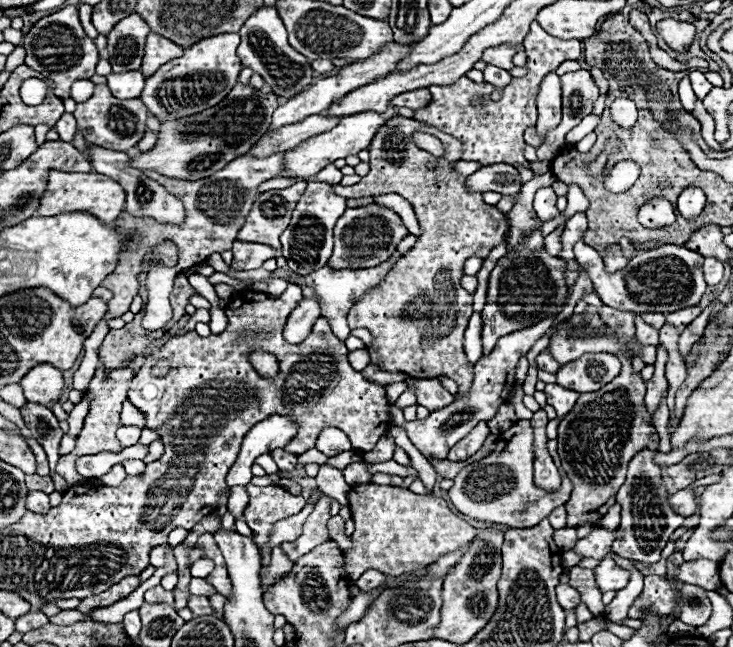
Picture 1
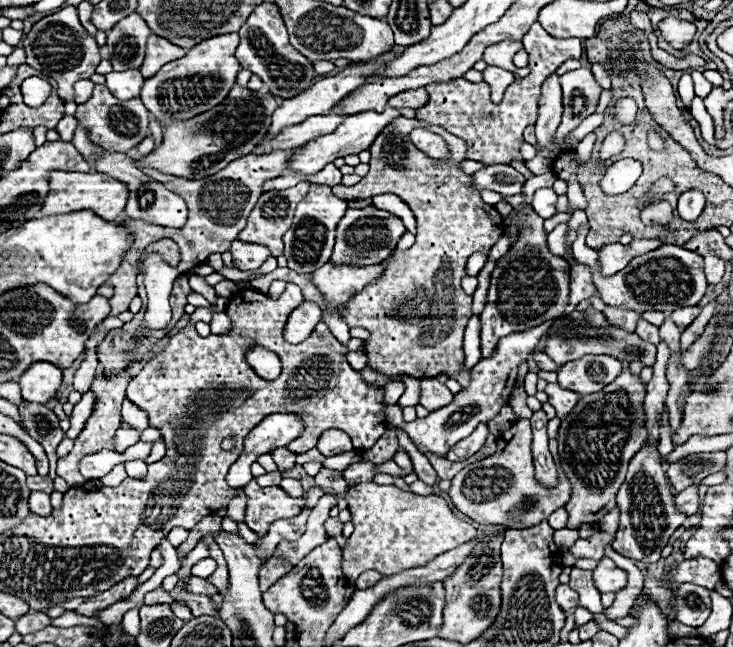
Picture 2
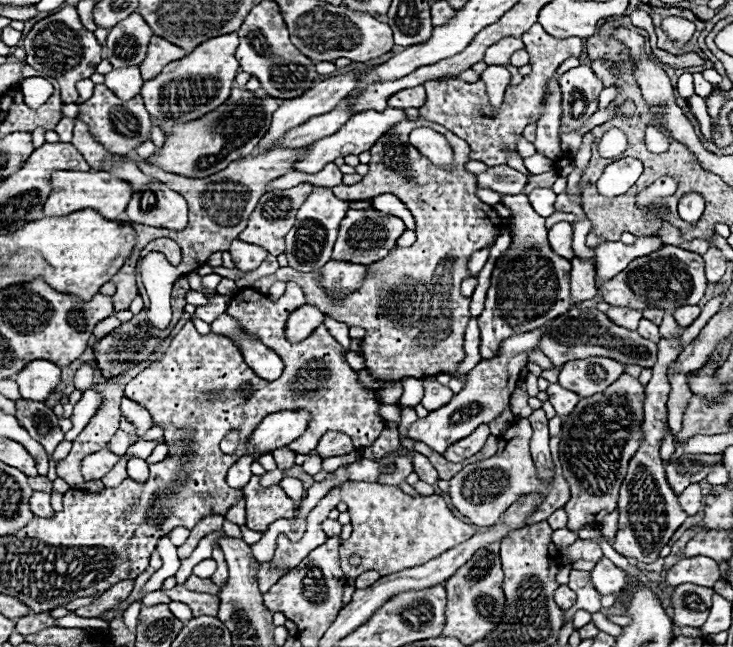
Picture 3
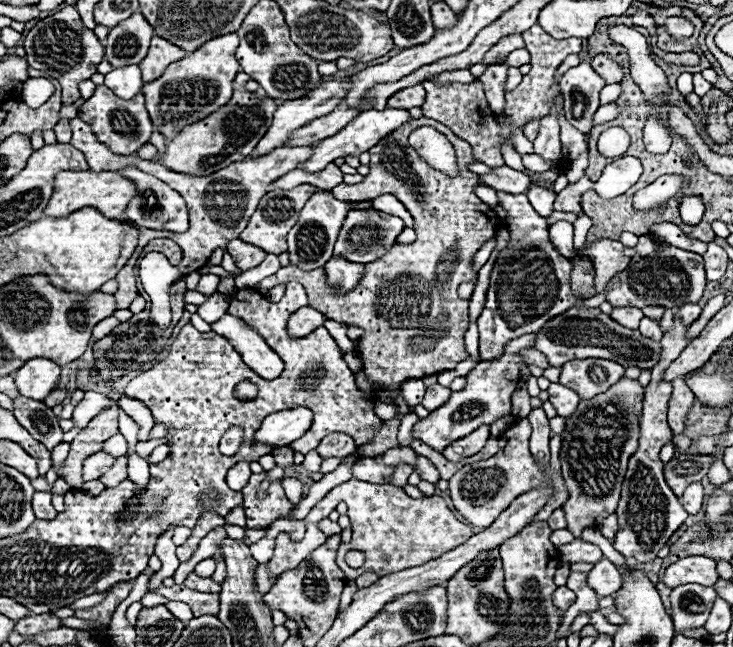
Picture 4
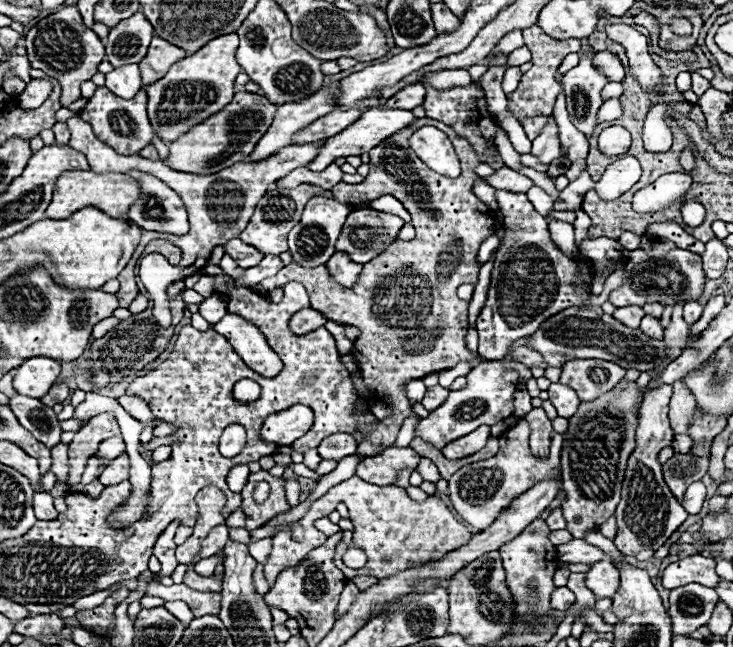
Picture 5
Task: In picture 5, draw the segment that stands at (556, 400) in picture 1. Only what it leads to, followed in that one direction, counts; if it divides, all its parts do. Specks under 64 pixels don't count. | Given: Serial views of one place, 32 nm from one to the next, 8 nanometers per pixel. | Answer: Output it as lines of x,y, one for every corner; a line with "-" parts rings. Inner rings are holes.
558,382
558,384
550,384
548,394
550,394
550,402
558,410
558,416
570,418
570,416
576,414
576,408
580,404
580,398
574,394
574,390
570,390
568,386
562,386

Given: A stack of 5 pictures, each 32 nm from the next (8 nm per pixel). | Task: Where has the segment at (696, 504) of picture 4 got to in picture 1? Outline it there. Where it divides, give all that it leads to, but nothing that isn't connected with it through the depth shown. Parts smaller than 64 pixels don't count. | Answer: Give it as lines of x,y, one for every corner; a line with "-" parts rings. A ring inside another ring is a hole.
678,490
676,494
668,496
668,502
672,510
680,516
692,516
696,512
696,500
694,500
692,490

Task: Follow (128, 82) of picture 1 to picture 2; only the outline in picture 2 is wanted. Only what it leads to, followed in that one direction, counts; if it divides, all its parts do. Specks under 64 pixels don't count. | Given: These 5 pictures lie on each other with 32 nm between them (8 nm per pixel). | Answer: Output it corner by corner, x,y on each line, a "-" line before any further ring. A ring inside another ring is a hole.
124,70
124,72
110,72
106,74
106,86
110,92
120,100
138,98
144,86
144,78
140,70

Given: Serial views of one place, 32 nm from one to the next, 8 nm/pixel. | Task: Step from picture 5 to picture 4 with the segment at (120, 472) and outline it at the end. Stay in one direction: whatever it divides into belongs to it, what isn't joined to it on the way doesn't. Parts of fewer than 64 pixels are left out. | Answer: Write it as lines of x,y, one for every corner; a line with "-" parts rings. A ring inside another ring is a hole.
122,456
122,458
118,458
116,462
114,462
114,466
100,478
106,486
118,486
122,480
126,480
128,478
128,474
126,474
126,456

